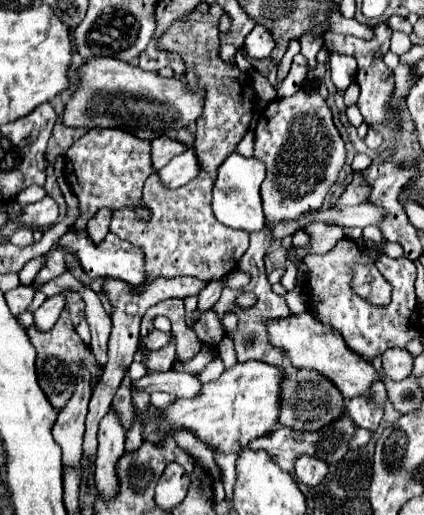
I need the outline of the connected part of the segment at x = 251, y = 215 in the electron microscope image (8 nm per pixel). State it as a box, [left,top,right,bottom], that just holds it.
[213,152,265,232]

